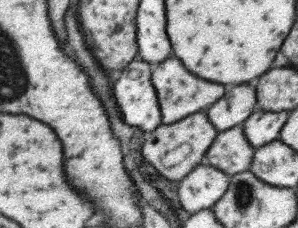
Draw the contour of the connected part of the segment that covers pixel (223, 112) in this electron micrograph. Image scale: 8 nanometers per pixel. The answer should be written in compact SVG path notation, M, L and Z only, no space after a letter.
M232 86L220 100L207 107L204 112L218 133L241 125L256 109L255 92L252 86Z

